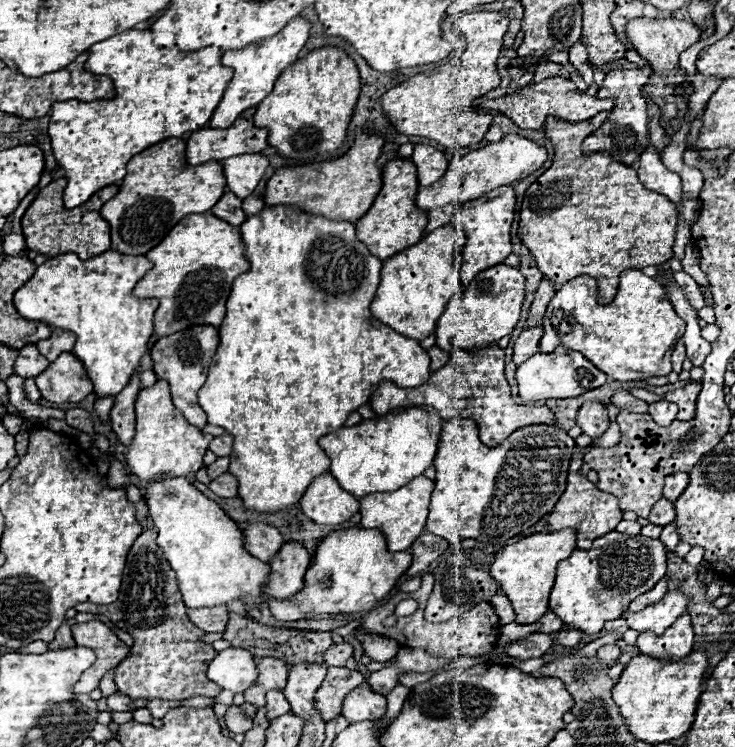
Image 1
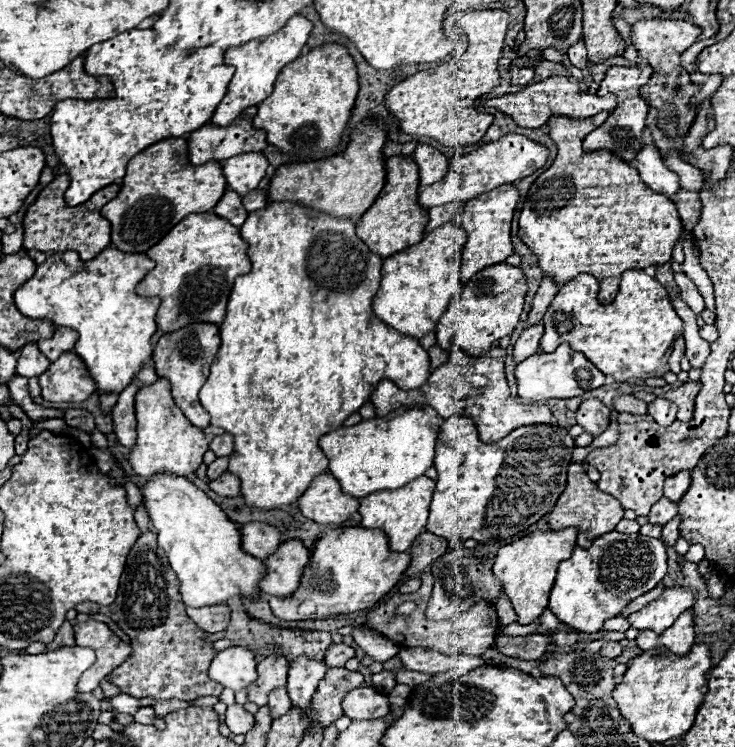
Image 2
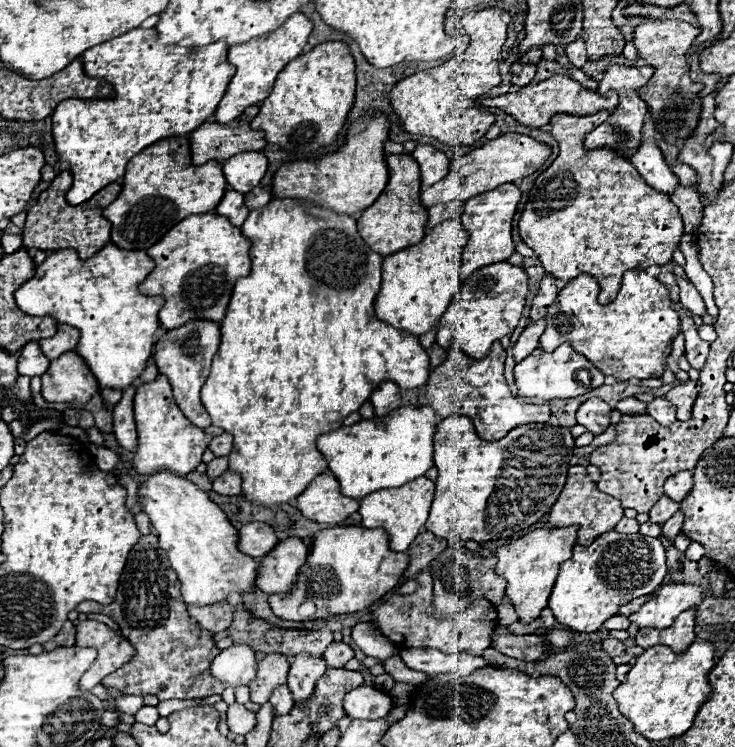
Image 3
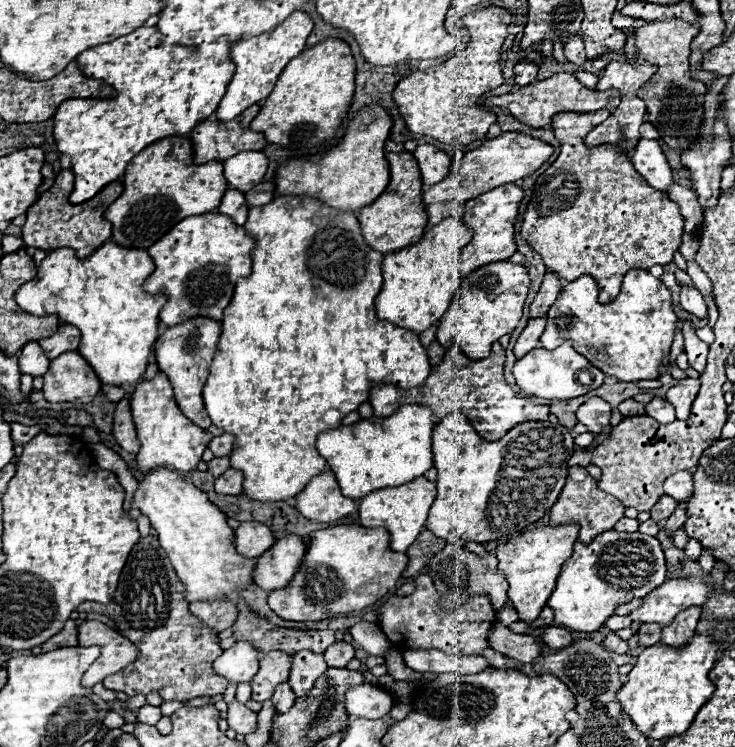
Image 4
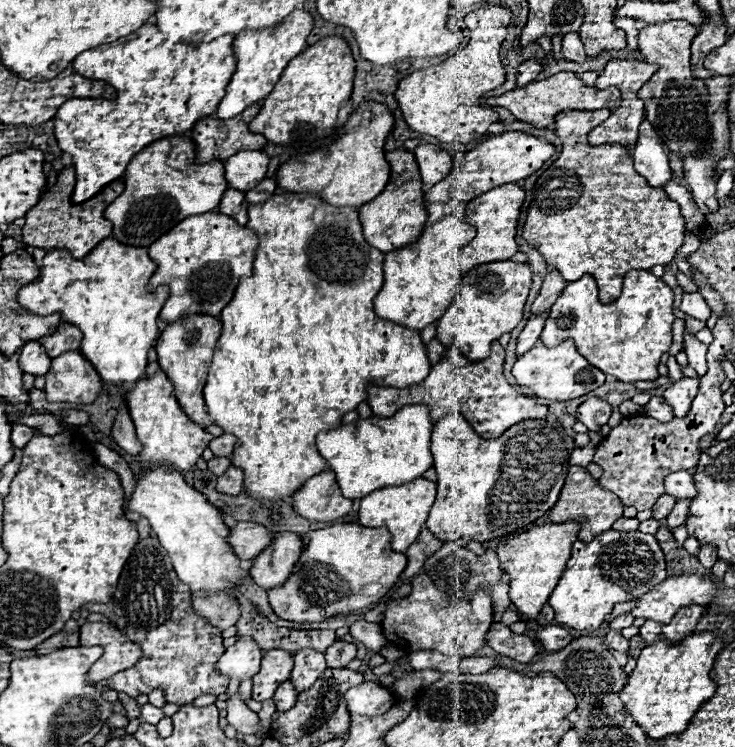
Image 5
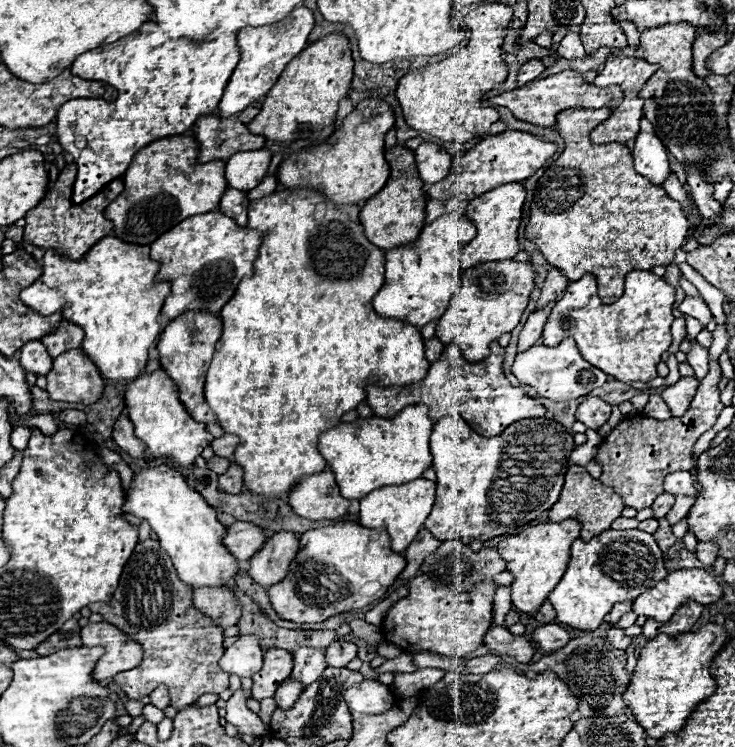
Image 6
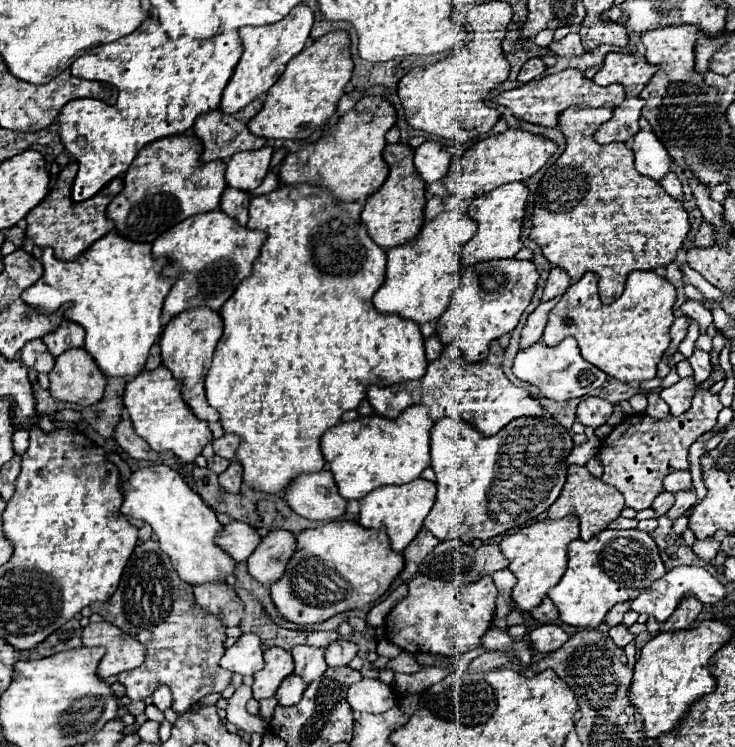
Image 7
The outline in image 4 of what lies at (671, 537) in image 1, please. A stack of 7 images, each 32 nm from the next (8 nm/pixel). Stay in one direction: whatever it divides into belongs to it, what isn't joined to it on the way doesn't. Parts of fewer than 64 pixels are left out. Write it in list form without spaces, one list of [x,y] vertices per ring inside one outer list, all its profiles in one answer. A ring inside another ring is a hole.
[[[682,500],[682,502],[678,502],[678,508],[674,510],[674,514],[666,520],[666,524],[664,524],[664,528],[666,528],[666,532],[672,536],[678,528],[682,528],[684,526],[684,520],[686,520],[686,500]]]

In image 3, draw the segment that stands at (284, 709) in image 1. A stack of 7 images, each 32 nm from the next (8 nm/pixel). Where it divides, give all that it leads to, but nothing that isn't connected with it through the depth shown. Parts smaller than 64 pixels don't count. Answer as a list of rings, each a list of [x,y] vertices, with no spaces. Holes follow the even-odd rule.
[[[278,686],[278,690],[274,690],[270,696],[270,704],[274,706],[274,712],[278,716],[288,714],[288,710],[294,706],[294,698],[292,698],[288,686]]]

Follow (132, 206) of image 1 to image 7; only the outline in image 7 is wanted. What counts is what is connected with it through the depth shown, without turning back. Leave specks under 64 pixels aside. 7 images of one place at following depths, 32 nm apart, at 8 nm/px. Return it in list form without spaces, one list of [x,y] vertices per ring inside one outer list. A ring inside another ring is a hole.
[[[178,134],[170,138],[162,138],[154,144],[144,146],[124,176],[124,190],[110,202],[106,216],[116,222],[116,230],[120,236],[134,240],[134,242],[154,242],[162,232],[170,230],[178,222],[182,222],[188,216],[212,212],[220,206],[222,192],[226,188],[226,164],[224,162],[200,162],[200,156],[204,152],[202,140],[194,134]]]

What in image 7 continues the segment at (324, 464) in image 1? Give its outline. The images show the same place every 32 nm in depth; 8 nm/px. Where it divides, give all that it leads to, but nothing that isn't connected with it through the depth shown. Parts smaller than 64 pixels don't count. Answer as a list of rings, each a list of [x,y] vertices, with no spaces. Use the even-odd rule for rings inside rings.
[[[280,186],[272,194],[262,194],[262,198],[250,200],[250,230],[262,230],[268,234],[260,248],[260,256],[254,260],[252,276],[244,278],[242,284],[236,288],[236,292],[226,300],[226,304],[220,310],[220,316],[224,318],[224,334],[216,346],[212,366],[206,374],[206,396],[210,406],[214,406],[220,412],[222,428],[230,434],[240,436],[240,448],[236,452],[236,460],[244,466],[244,480],[252,484],[252,488],[268,494],[278,494],[286,490],[290,484],[288,480],[296,478],[298,474],[318,472],[324,468],[326,460],[320,450],[320,438],[326,430],[340,424],[341,416],[348,410],[356,410],[358,404],[366,398],[366,388],[376,386],[392,386],[402,380],[418,380],[426,374],[426,354],[424,354],[424,338],[420,334],[420,328],[416,322],[408,322],[408,318],[398,318],[392,314],[382,314],[374,308],[372,296],[384,282],[384,266],[386,266],[386,252],[382,246],[378,246],[366,232],[364,224],[360,222],[362,212],[360,202],[338,202],[334,196],[330,196],[328,190],[322,190],[322,186]]]

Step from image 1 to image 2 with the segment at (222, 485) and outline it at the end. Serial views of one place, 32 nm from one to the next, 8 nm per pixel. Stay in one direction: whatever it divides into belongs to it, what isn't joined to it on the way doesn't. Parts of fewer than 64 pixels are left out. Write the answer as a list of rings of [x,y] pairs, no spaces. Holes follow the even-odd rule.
[[[226,472],[226,474],[222,474],[220,478],[212,480],[212,482],[210,482],[210,488],[212,488],[216,494],[222,494],[222,496],[232,498],[232,496],[238,496],[238,494],[240,494],[240,478],[238,478],[236,474]]]

